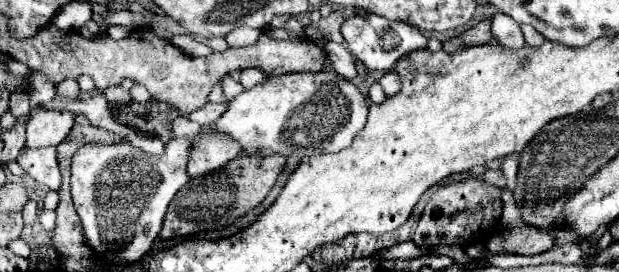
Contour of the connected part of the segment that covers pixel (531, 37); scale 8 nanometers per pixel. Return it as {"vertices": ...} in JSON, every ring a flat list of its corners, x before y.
{"vertices":[[521,26,521,30,523,30,523,34,525,34,525,42,529,44,529,46,533,46,533,48,537,48,537,46,541,46,543,42,545,42,545,38,539,34,539,32,535,32,535,28,531,28,531,26]]}

